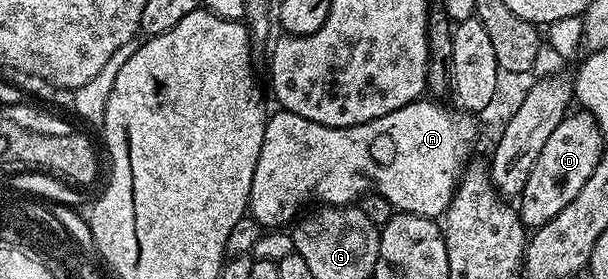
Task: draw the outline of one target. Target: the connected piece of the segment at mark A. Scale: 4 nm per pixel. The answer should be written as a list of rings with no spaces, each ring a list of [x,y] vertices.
[[[426,100],[413,101],[388,115],[380,115],[380,119],[352,127],[328,127],[312,123],[312,119],[304,119],[304,115],[271,112],[264,131],[264,147],[260,147],[260,159],[256,159],[256,175],[252,175],[249,216],[267,230],[281,230],[299,216],[298,208],[305,201],[318,201],[314,203],[323,206],[349,206],[367,192],[367,181],[374,185],[373,192],[388,199],[397,212],[441,218],[452,203],[454,190],[458,188],[458,179],[467,160],[466,142],[470,143],[474,136],[478,137],[480,129],[471,114],[453,108],[445,109],[434,101]]]

